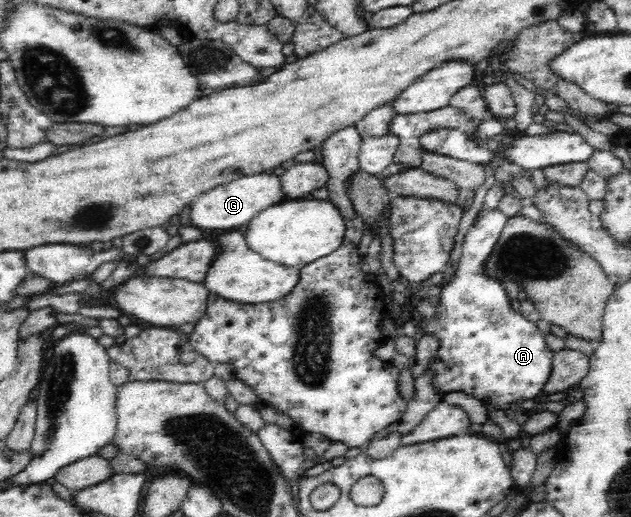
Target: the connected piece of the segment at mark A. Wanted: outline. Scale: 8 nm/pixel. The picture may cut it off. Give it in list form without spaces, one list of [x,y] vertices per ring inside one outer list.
[[[496,208],[484,212],[468,230],[464,237],[462,256],[457,264],[456,275],[441,289],[440,305],[436,307],[438,315],[432,318],[425,316],[420,321],[419,328],[419,336],[432,334],[440,342],[438,349],[430,357],[430,363],[426,369],[434,373],[432,379],[434,389],[438,394],[466,393],[482,403],[492,401],[502,411],[511,409],[512,403],[520,398],[530,400],[542,396],[543,388],[552,374],[554,360],[554,351],[548,348],[545,336],[536,323],[512,309],[502,281],[486,275],[485,265],[508,218],[500,211],[500,208]]]

